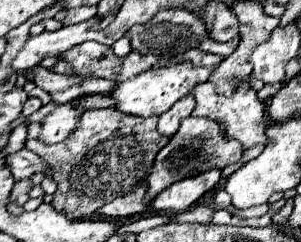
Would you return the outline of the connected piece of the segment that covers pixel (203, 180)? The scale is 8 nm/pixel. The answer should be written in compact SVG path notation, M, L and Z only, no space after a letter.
M209 169L193 177L185 177L181 181L175 181L171 187L161 191L151 207L155 211L167 211L167 213L181 213L187 211L197 199L201 199L207 191L211 191L221 179L219 169Z

